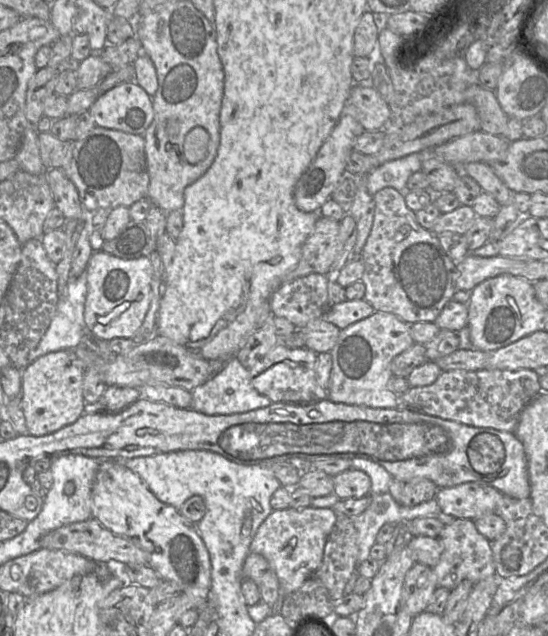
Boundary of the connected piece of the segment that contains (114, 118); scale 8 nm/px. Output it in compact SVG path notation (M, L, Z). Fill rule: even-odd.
M134 80L100 94L89 112L98 127L142 136L154 119L152 97Z

